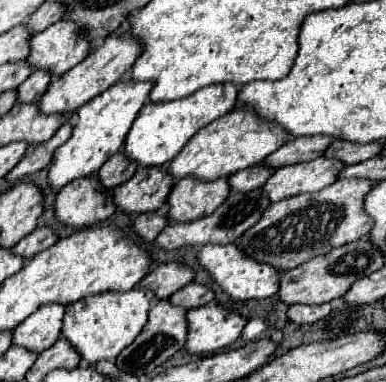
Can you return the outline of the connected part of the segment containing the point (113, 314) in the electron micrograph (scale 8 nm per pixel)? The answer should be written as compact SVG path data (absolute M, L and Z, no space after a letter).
M139 288L125 294L99 294L99 298L83 298L83 302L75 302L75 306L65 308L61 336L89 366L95 366L101 360L117 358L119 352L125 350L143 330L151 298L153 296L147 290Z

